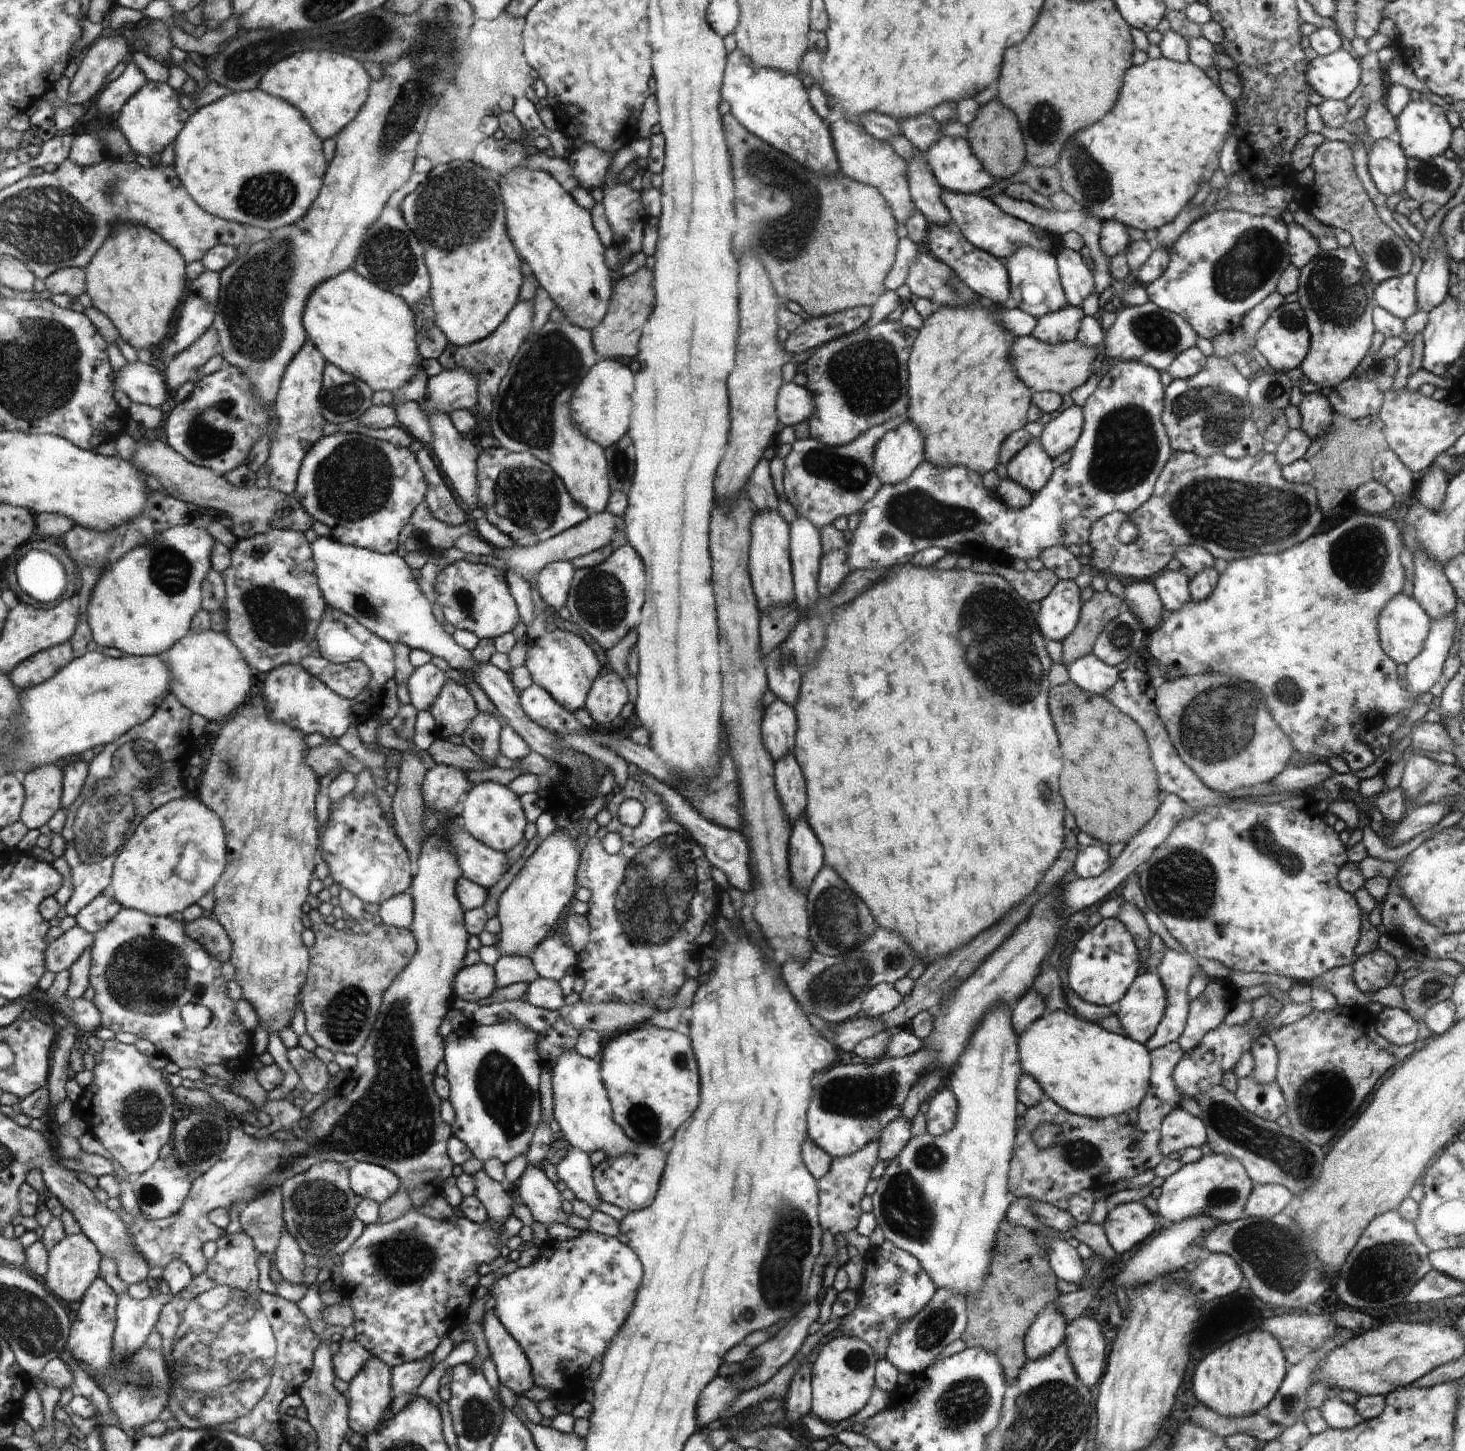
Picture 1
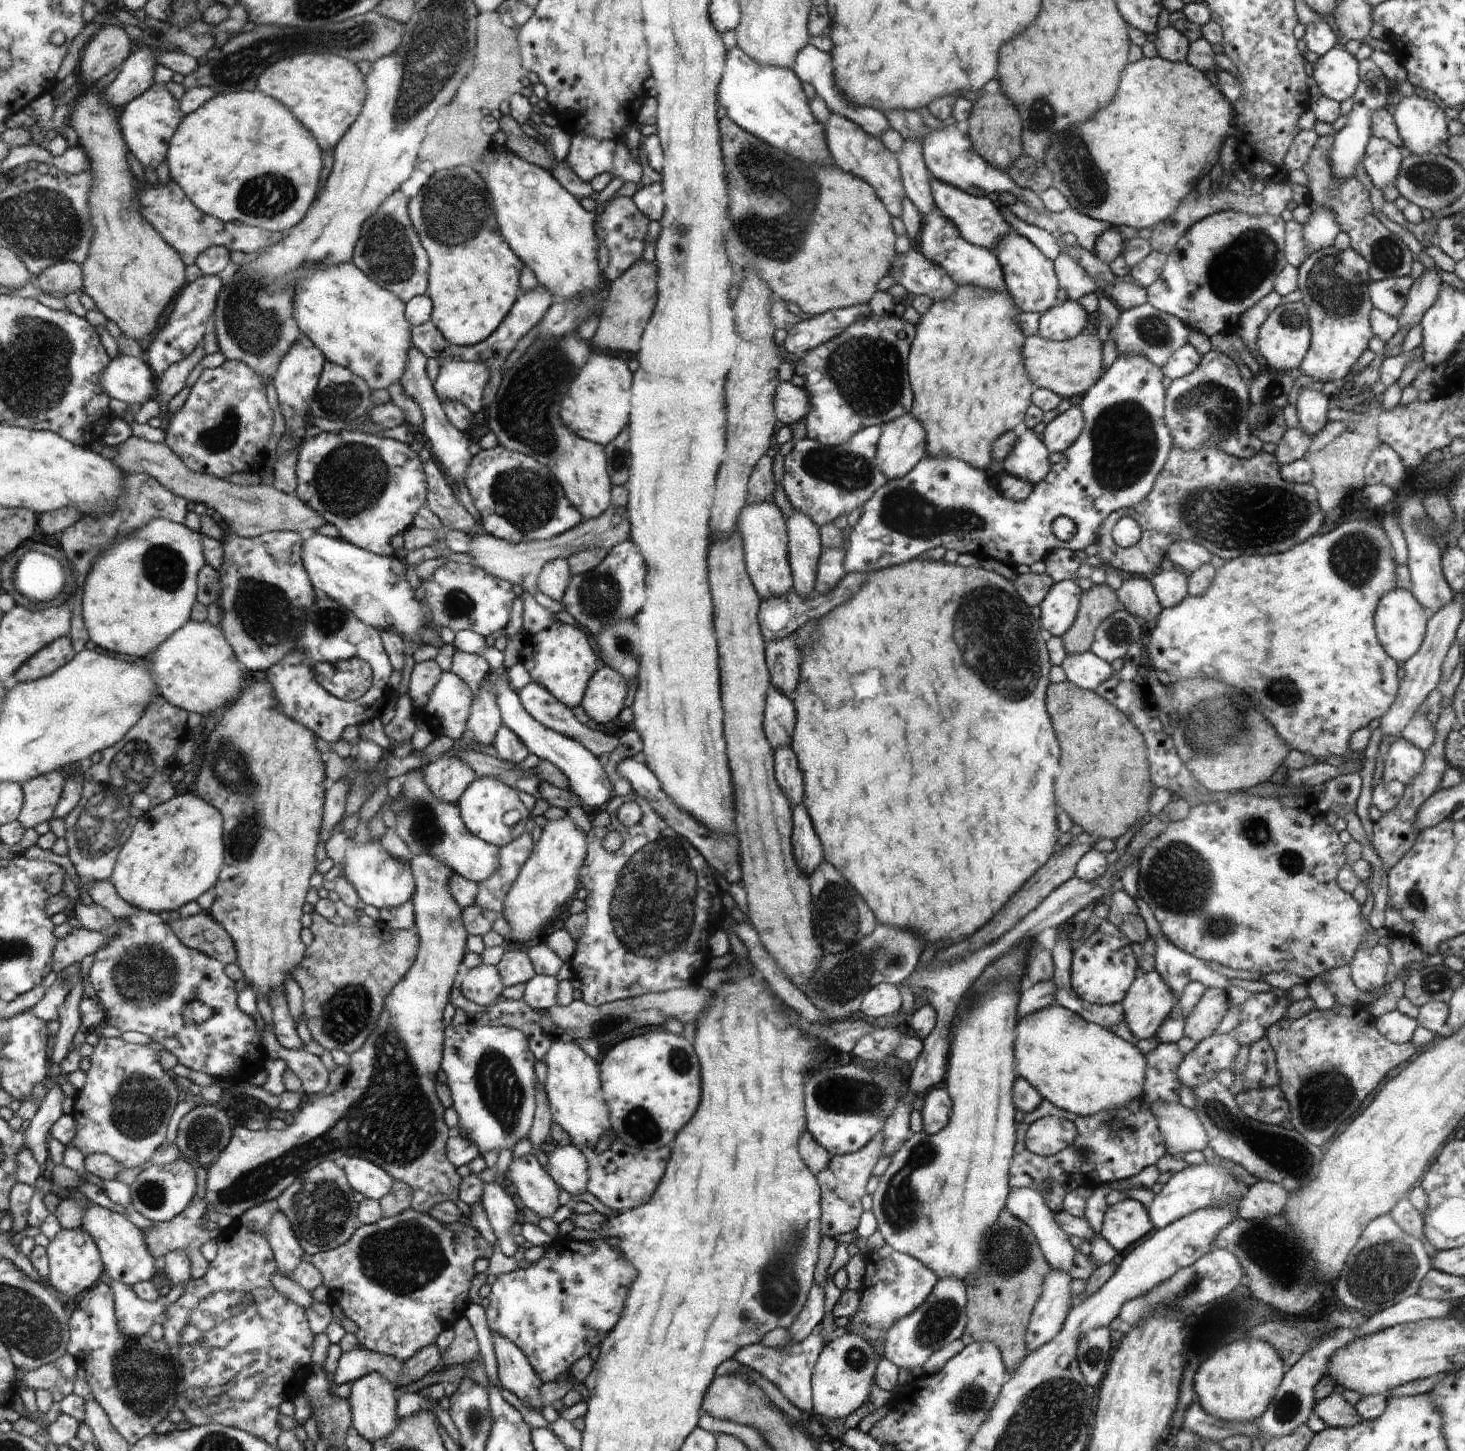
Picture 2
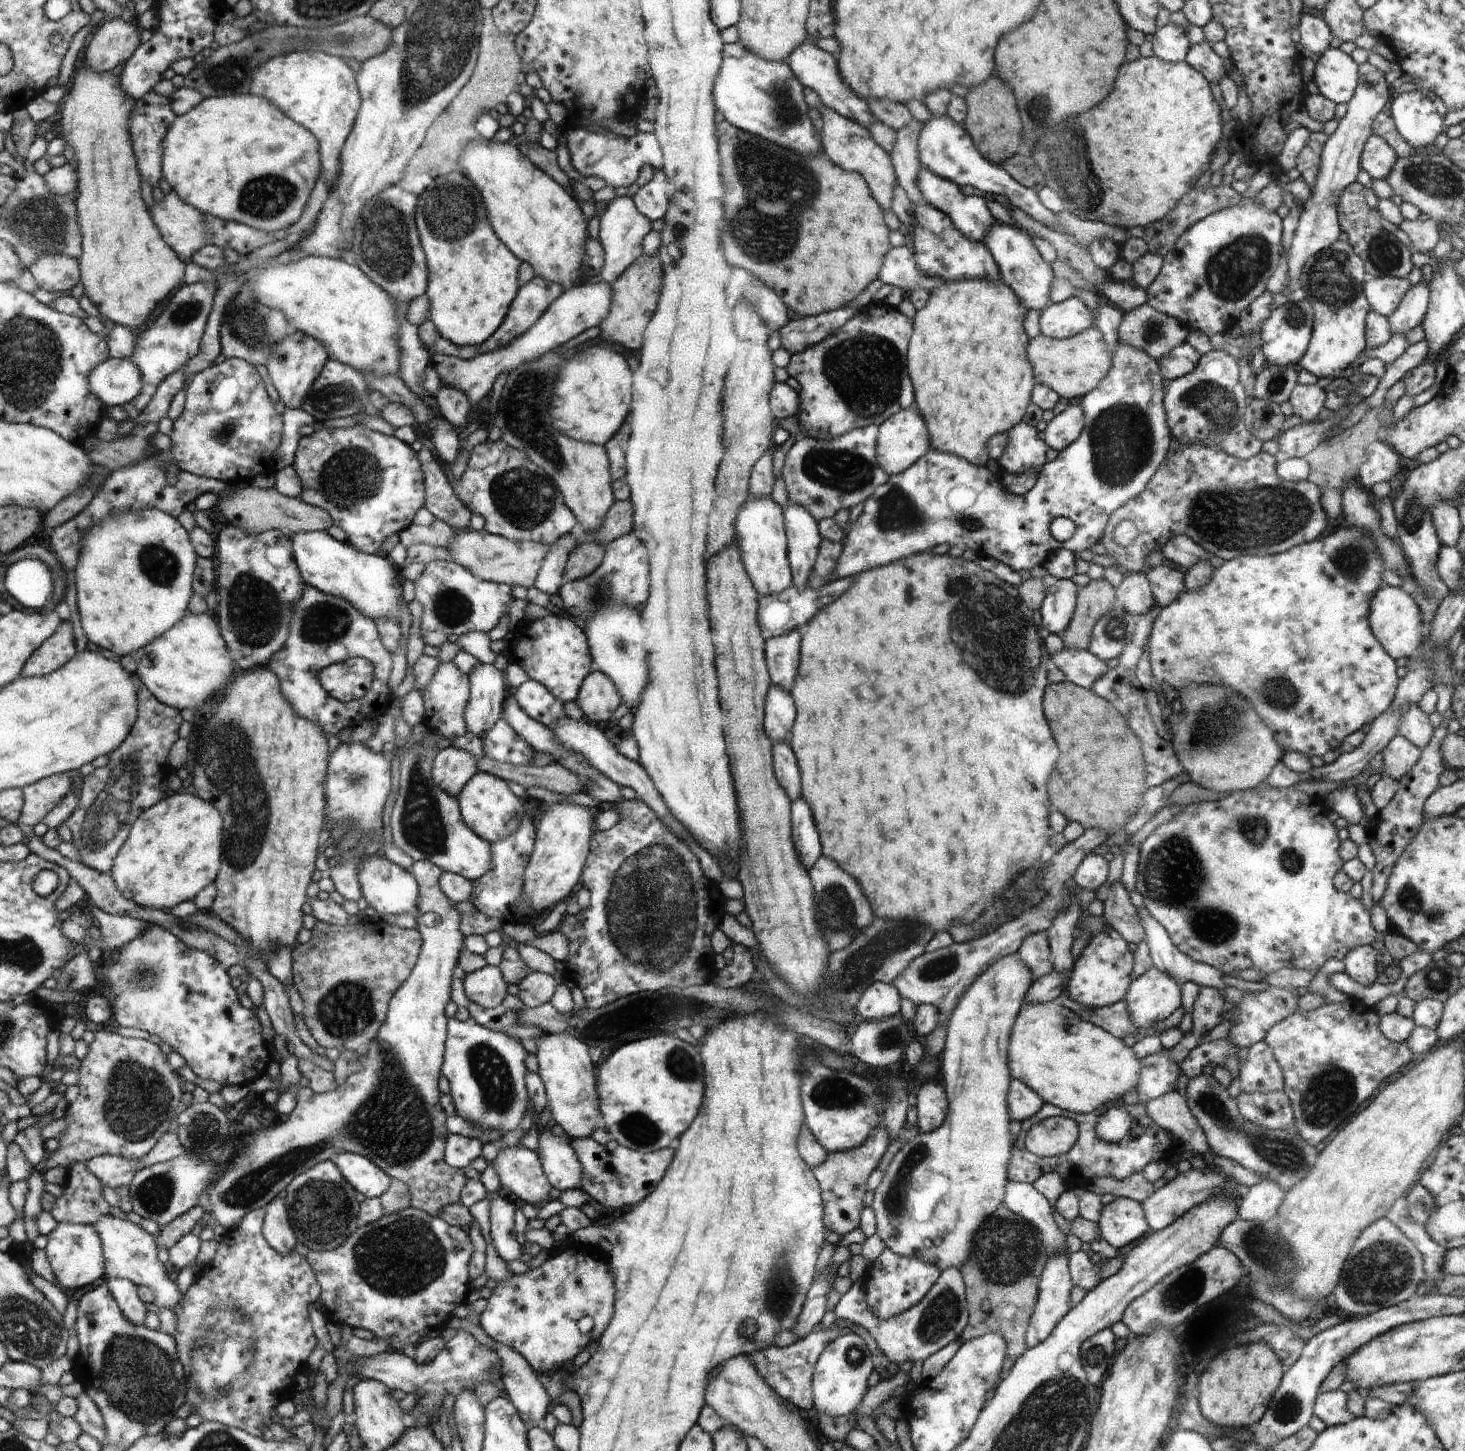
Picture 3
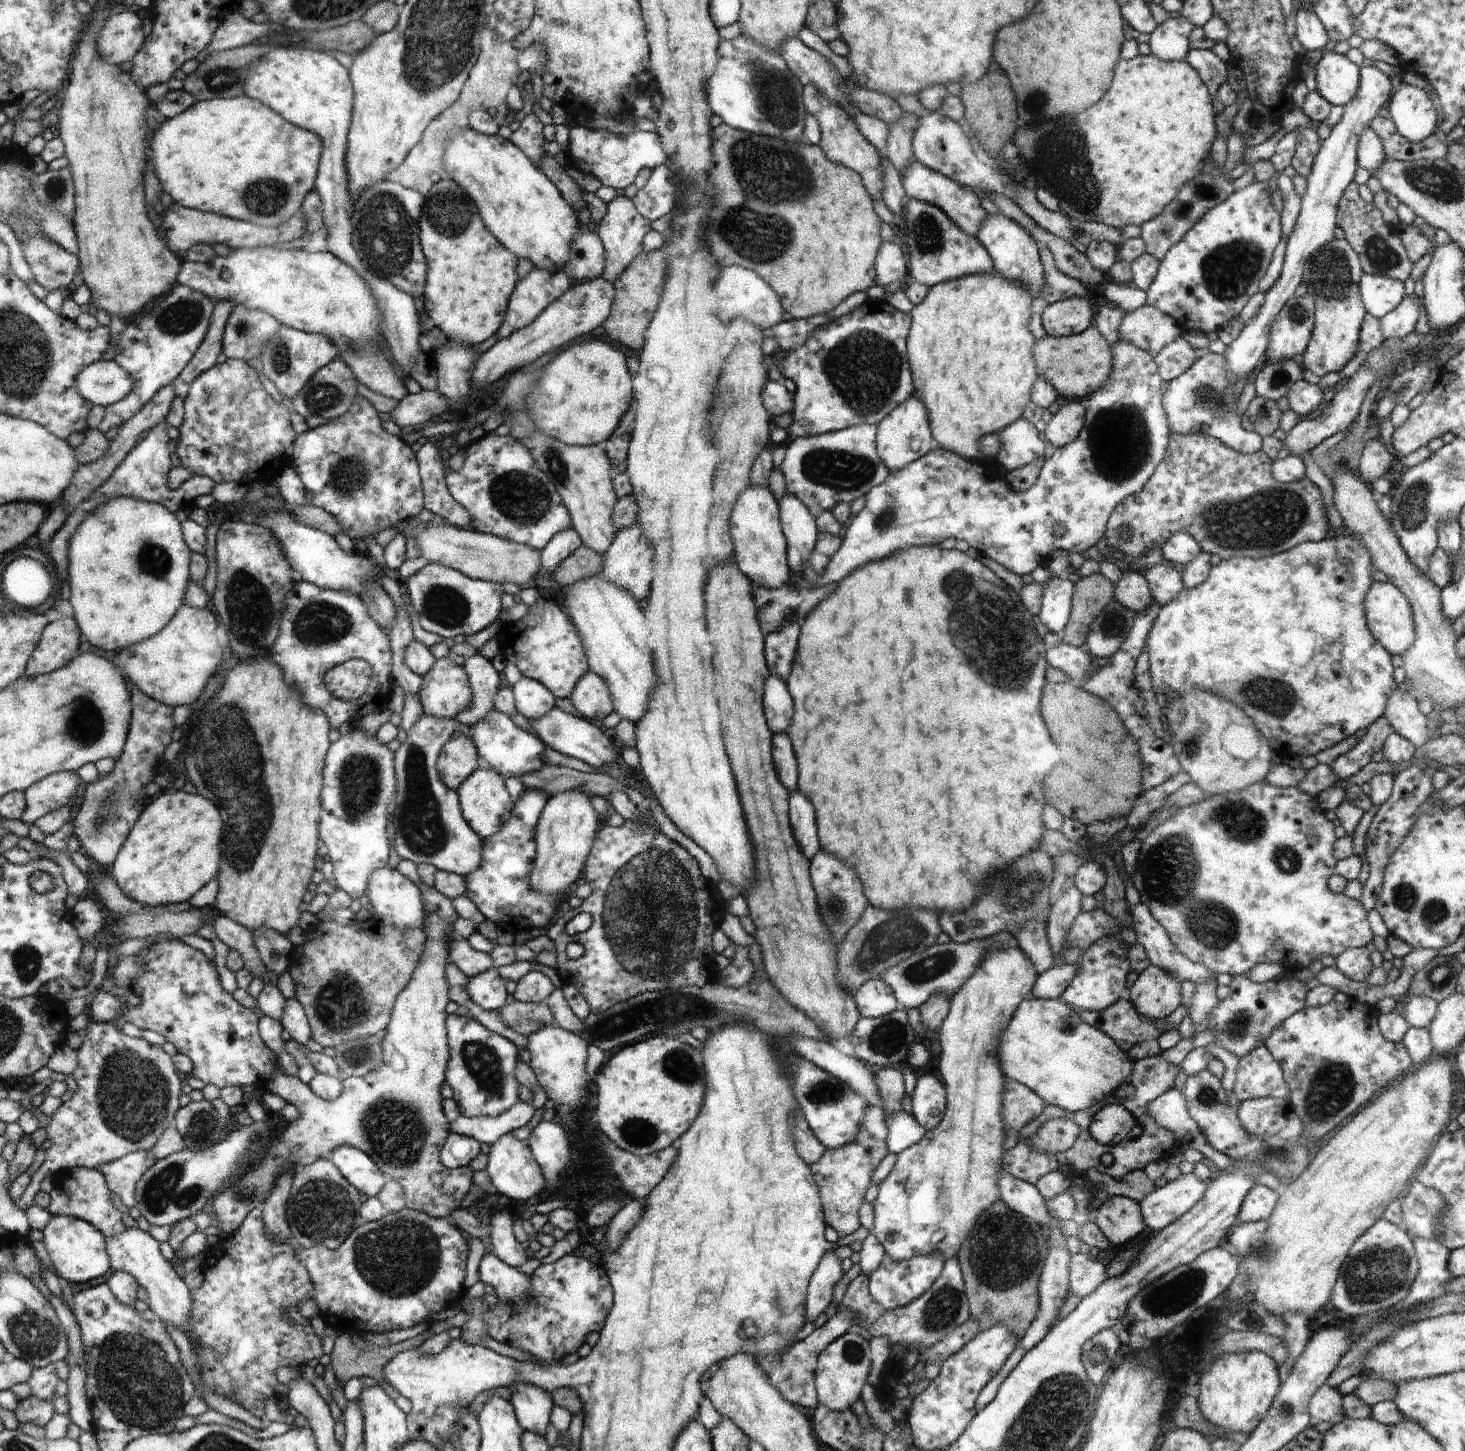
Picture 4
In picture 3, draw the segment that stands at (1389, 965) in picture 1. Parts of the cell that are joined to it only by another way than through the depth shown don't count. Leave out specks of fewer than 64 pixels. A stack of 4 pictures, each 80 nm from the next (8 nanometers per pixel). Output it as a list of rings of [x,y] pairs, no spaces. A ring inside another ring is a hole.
[[[1365,945],[1348,952],[1342,961],[1348,977],[1354,982],[1368,987],[1376,983],[1380,959],[1388,960],[1385,951],[1379,952],[1376,948]]]

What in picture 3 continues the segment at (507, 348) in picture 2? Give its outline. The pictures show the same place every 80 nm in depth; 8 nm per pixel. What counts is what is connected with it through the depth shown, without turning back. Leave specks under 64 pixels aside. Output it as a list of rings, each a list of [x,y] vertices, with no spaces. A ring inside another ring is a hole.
[[[534,276],[528,284],[520,285],[502,326],[480,346],[479,355],[508,347],[520,338],[564,291],[563,284],[544,280],[542,276]]]

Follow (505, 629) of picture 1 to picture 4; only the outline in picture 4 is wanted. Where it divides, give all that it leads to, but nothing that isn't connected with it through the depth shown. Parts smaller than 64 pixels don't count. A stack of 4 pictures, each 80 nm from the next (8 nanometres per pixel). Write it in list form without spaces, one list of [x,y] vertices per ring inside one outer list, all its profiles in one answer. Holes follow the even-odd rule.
[[[428,563],[404,581],[412,610],[418,614],[418,624],[428,632],[438,634],[440,638],[454,638],[458,634],[469,637],[476,634],[488,628],[498,618],[502,608],[500,598],[504,590],[500,583],[474,579],[442,563]]]

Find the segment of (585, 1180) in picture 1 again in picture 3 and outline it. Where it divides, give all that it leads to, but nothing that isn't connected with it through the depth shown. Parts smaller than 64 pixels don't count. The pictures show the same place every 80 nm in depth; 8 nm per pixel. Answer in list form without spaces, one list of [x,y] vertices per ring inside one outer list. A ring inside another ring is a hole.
[[[550,1126],[540,1130],[538,1152],[545,1176],[555,1190],[581,1189],[582,1166],[577,1154],[570,1142],[552,1134]]]

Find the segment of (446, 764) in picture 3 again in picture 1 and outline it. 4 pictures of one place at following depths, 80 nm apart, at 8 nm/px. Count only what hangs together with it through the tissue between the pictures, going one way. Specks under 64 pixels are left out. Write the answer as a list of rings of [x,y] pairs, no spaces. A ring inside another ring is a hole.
[[[436,763],[427,770],[422,782],[423,803],[434,812],[454,811],[466,788],[468,780],[464,778],[462,768]]]

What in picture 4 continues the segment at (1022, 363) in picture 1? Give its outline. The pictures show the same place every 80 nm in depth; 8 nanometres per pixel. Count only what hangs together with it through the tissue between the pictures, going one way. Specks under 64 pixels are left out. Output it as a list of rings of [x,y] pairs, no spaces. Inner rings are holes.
[[[1093,322],[1085,331],[1067,337],[1044,335],[1032,348],[1037,375],[1051,384],[1062,401],[1082,401],[1108,381],[1113,369],[1113,354],[1108,341]]]

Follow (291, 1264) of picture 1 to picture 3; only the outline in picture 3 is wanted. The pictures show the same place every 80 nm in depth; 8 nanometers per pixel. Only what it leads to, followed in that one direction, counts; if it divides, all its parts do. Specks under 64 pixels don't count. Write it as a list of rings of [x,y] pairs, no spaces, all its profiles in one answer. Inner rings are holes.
[[[282,1195],[271,1204],[263,1219],[262,1234],[266,1242],[282,1256],[293,1253],[297,1240],[290,1226]]]

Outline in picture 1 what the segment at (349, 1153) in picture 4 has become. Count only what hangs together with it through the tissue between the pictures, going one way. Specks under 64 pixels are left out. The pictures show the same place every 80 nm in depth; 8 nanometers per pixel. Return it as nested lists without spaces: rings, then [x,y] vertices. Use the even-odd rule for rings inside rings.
[[[357,1161],[349,1169],[349,1185],[362,1199],[370,1198],[380,1205],[398,1191],[401,1181],[389,1169]]]

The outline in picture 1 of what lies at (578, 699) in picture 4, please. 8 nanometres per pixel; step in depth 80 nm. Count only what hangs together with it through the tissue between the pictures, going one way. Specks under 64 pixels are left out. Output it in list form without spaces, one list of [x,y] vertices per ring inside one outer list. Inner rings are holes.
[[[612,670],[602,672],[593,684],[585,703],[585,710],[597,724],[610,724],[620,710],[624,710],[628,702],[626,684],[620,674],[612,674]]]

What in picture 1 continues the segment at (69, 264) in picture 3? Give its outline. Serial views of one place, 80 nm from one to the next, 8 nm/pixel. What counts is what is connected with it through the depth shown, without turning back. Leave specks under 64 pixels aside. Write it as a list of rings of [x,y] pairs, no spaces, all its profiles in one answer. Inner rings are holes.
[[[76,266],[66,267],[54,272],[48,280],[45,280],[45,284],[50,293],[69,294],[78,298],[78,296],[89,292],[87,276],[87,269]]]

